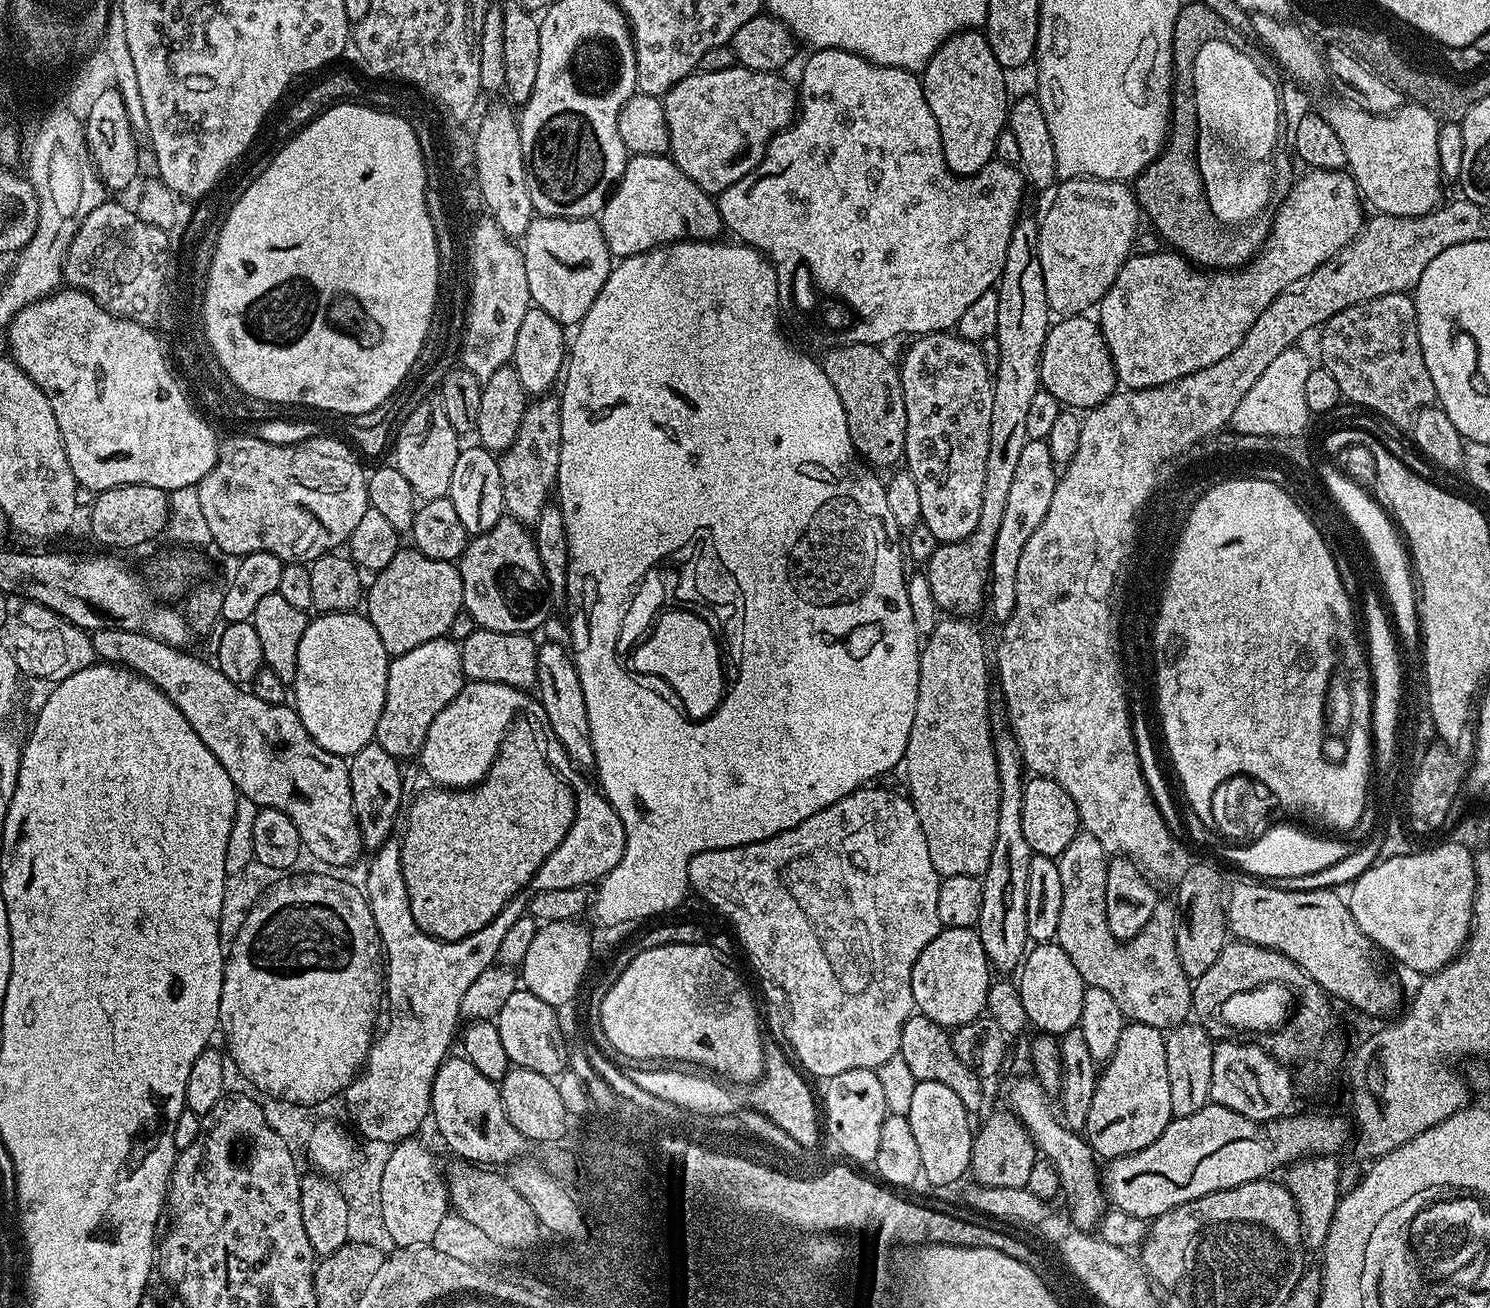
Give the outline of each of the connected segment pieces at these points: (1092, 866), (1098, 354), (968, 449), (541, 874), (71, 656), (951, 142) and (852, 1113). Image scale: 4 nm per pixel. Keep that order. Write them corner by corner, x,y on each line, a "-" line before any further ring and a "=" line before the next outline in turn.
1083,830
1058,858
1062,874
1062,914
1058,914
1055,943
1070,957
1089,988
1106,990
1132,1022
1161,1030
1177,1028
1193,1015
1192,985
1178,962
1175,903
1157,903
1154,914
1134,938
1116,940
1106,926
1106,874
1110,856
1094,834
=
1091,315
1066,316
1049,327
1040,355
1040,383
1062,406
1072,410
1091,410
1117,391
1118,381
1112,355
1100,333
1099,323
=
951,331
925,332
917,335
916,340
904,352
904,361
899,361
900,381
902,382
902,398
906,402
906,446
904,447
903,463
906,471
918,485
918,502
922,502
921,521
928,527
930,534
941,544
965,540
978,526
978,514
982,514
982,486
986,483
986,453
990,450
990,414
994,410
993,373
986,370
986,362
982,362
979,343
964,340
=
553,743
551,747
551,759
576,798
576,821
570,826
566,838
562,838
558,850
554,850
554,854
550,854
550,858
546,858
546,862
542,862
542,866
534,874
530,885
533,893
595,885
604,879
607,872
618,866
626,846
624,827
618,814
612,809
612,803
593,781
591,784
584,777
587,775
583,771
573,768
562,745
=
25,601
14,615
9,617
2,636
11,650
13,658
23,675
34,678
62,678
76,673
78,669
89,668
97,661
97,655
87,631
64,621
56,612
36,601
=
980,30
953,33
922,69
924,97
934,122
938,122
944,161
955,176
978,175
996,155
998,134
1005,131
1010,107
1004,76
1005,69
994,58
994,50
=
871,1068
846,1070
842,1074
834,1074
823,1081
822,1092
822,1124
826,1129
826,1136
833,1140
846,1155
849,1161
857,1160
860,1164
871,1165
878,1154
878,1137
882,1134
882,1122
890,1114
886,1106
886,1098
882,1085
878,1083
878,1074

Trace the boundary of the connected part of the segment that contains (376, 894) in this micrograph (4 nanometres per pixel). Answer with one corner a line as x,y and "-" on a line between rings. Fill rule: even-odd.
399,835
389,836
380,848
371,853
372,861
368,864
368,873
364,876
362,891
368,898
370,914
374,914
374,926
380,935
380,947
386,957
386,1008
388,1004
388,1025
379,1033
378,1039
368,1049
366,1070
361,1071
351,1084
344,1089
342,1101
348,1107
356,1128
368,1140
376,1144
395,1146
401,1140
417,1135
416,1131
427,1121
432,1106
432,1079
438,1074
441,1064
448,1059
450,1049
458,1036
458,1025
462,1017
460,1007
466,989
482,974
482,970
491,968
499,954
499,947
506,930
525,916
530,899
527,891
519,892
514,899
506,902
502,910
482,930
470,934
461,940
436,940
427,936
414,922
410,914
410,898
406,894
402,862
400,861

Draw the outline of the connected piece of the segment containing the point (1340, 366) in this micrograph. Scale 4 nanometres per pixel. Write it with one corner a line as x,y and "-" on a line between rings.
1409,293
1380,295
1340,311
1327,321
1320,334
1320,364
1337,379
1341,397
1376,412
1394,424
1409,425
1416,411
1429,407
1436,397
1418,338
1415,299

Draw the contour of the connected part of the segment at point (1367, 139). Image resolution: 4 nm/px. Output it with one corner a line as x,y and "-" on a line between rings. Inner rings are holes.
1335,102
1322,109
1322,115
1330,126
1334,126
1334,134
1342,142
1342,150
1346,150
1347,171
1356,182
1361,197
1376,207
1377,213
1386,216
1425,216
1441,203
1440,159
1438,158
1438,130
1441,121
1420,104
1405,103
1397,112
1387,116
1375,116
1363,112
1347,102

